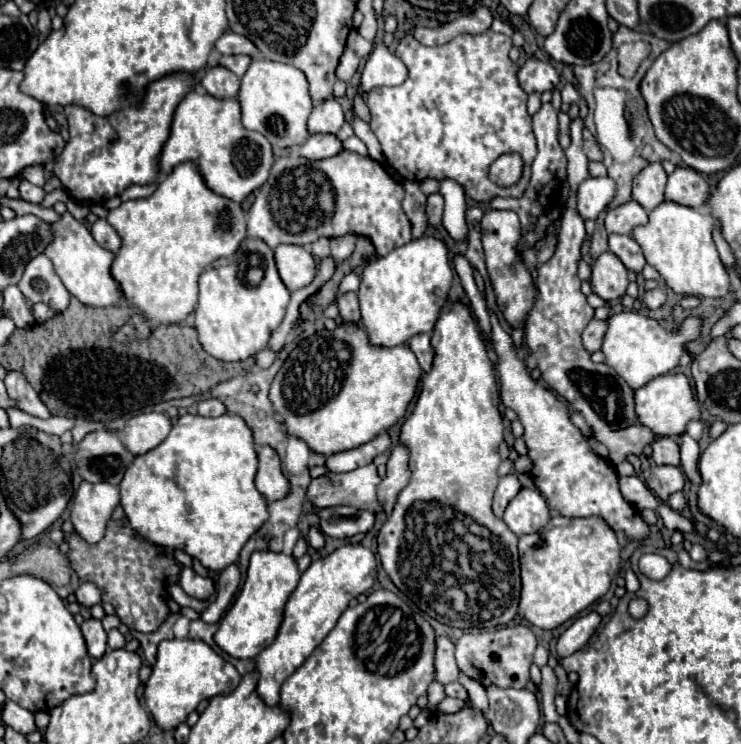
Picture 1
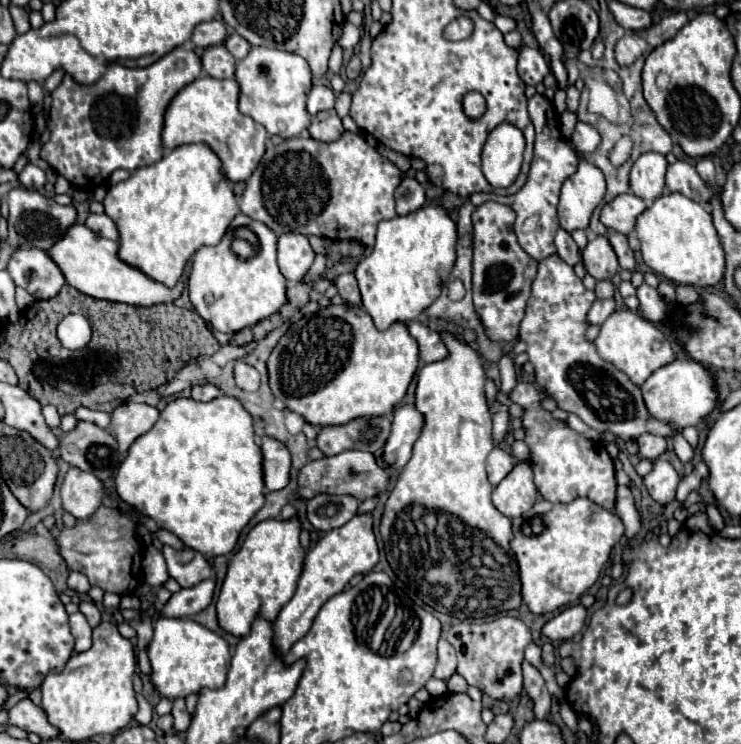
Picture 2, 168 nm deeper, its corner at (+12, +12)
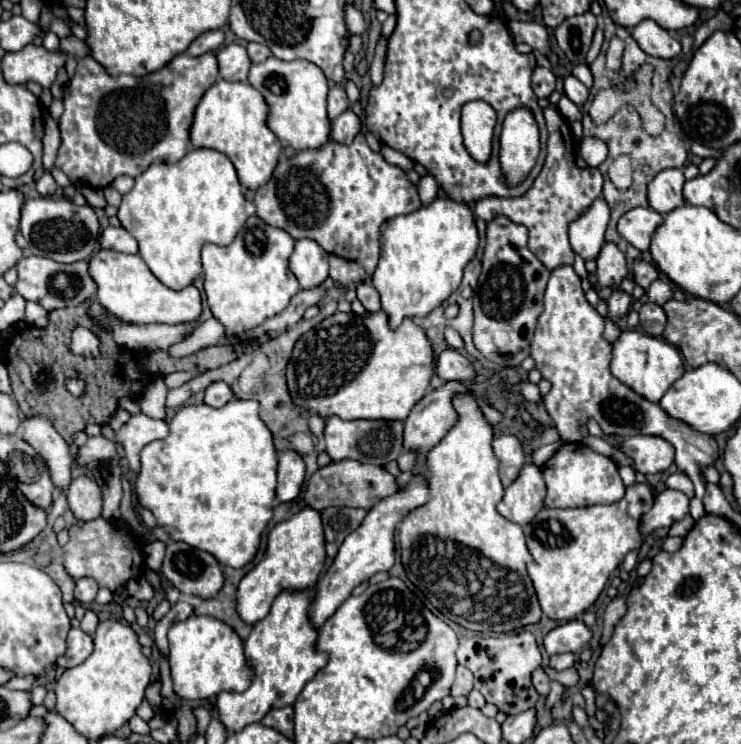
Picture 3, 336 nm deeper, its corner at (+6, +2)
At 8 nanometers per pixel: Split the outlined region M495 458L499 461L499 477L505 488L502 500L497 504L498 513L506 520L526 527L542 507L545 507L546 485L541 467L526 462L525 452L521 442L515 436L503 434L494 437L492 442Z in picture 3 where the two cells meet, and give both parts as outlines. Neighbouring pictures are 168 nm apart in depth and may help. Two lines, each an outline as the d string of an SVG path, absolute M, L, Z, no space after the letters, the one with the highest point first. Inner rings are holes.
M503 434L494 437L492 442L495 458L499 461L499 477L502 487L508 488L518 478L526 463L521 442L515 436Z
M526 462L518 478L505 488L505 494L497 504L498 513L506 520L526 527L545 507L546 491L541 467Z

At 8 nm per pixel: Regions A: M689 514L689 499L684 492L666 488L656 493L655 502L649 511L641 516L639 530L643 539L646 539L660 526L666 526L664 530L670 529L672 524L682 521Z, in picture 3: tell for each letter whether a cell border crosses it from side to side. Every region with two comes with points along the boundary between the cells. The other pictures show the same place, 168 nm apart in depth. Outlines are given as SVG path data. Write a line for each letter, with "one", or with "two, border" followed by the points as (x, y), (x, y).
A: one

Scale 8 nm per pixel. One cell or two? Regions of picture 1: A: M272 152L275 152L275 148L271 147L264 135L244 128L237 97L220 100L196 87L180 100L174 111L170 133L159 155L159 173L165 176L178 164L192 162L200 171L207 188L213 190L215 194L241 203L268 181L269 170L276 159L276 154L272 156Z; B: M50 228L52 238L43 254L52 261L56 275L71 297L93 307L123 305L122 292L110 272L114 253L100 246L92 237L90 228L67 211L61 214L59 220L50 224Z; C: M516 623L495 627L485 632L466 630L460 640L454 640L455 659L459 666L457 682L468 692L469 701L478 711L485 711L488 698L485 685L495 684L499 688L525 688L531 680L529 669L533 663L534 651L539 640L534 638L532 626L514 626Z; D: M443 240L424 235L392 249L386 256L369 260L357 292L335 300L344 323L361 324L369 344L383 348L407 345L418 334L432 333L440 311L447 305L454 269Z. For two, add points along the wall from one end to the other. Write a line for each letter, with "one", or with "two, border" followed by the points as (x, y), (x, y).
A: one
B: one
C: two, border (459, 671), (463, 671), (484, 685)
D: two, border (357, 292), (359, 308), (360, 323)

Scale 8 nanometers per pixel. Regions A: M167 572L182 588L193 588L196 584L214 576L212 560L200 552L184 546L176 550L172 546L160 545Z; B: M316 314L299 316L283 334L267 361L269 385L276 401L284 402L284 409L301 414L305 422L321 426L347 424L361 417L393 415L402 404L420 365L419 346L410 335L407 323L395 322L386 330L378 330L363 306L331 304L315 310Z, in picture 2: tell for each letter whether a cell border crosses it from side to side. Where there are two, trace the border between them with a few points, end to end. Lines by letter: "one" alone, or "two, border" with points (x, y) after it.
A: one
B: one

